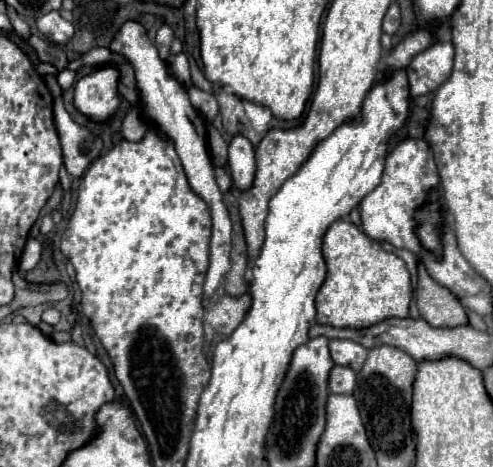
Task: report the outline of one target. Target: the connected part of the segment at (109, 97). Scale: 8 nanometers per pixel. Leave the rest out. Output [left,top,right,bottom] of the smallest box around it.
[74,62,120,122]

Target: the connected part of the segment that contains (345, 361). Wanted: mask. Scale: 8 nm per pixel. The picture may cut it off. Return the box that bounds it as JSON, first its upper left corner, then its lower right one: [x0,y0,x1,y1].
[330,340,368,372]

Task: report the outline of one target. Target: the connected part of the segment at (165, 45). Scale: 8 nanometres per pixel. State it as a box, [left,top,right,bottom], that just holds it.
[156,26,174,58]

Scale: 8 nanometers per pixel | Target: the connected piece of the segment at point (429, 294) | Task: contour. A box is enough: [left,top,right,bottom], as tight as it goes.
[414,260,468,328]

